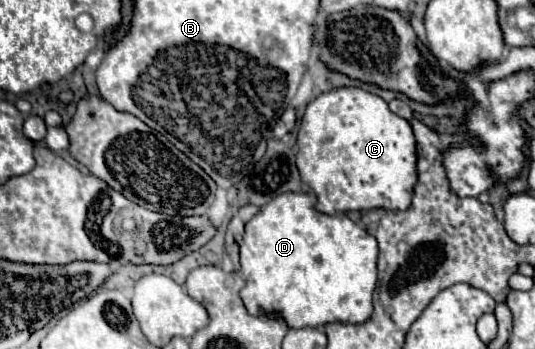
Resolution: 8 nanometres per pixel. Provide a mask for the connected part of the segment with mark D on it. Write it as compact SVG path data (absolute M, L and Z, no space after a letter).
M286 193L274 197L266 207L258 211L248 223L246 223L246 233L244 233L244 243L240 247L240 265L242 273L246 277L246 285L240 291L240 297L244 301L244 307L248 309L250 315L260 315L260 313L278 313L288 327L320 327L326 323L364 323L372 315L372 293L376 287L376 259L378 259L378 243L376 239L358 223L350 221L344 213L340 215L326 215L314 209L316 205L316 195L314 193Z

